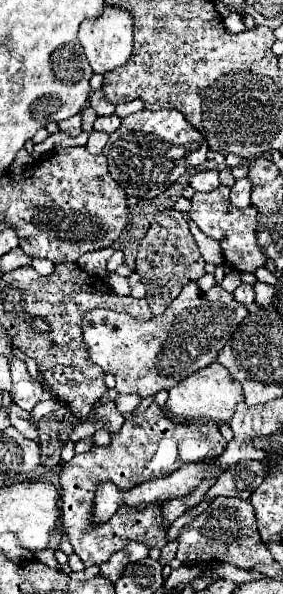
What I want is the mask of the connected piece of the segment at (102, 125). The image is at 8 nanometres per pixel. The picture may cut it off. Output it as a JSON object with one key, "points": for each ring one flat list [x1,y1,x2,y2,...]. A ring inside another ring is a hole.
{"points":[[114,113,114,115,108,115,108,117,98,117,94,121,94,131,104,131,104,133,114,133,116,129,120,127,120,117]]}

